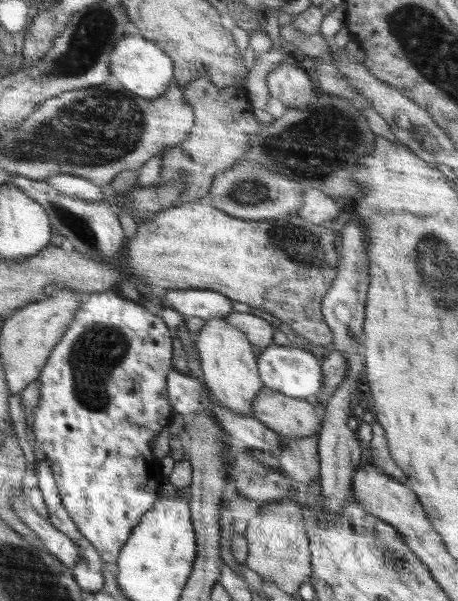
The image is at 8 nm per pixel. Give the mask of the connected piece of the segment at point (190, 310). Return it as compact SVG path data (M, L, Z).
M189 288L186 290L165 290L163 293L163 306L170 307L180 313L181 316L201 317L209 320L225 318L234 313L233 300L213 291L201 288Z

